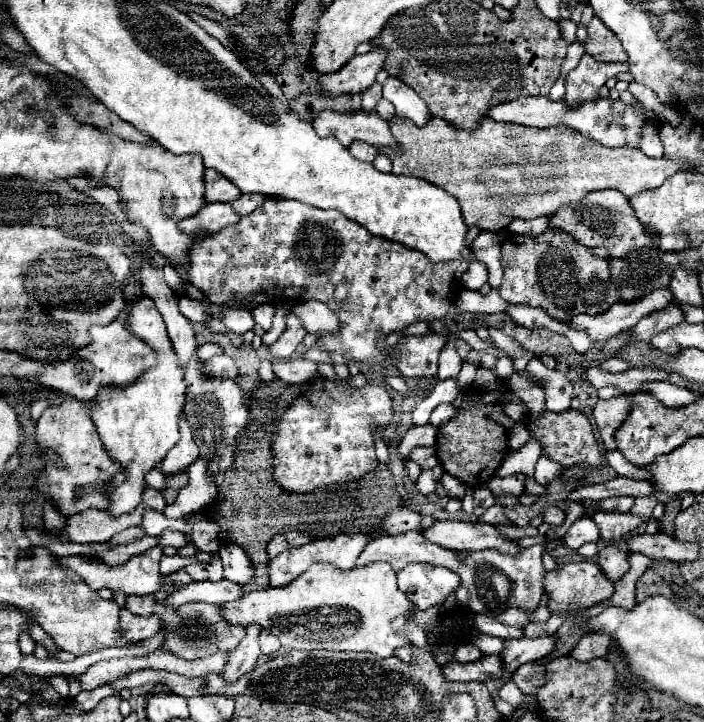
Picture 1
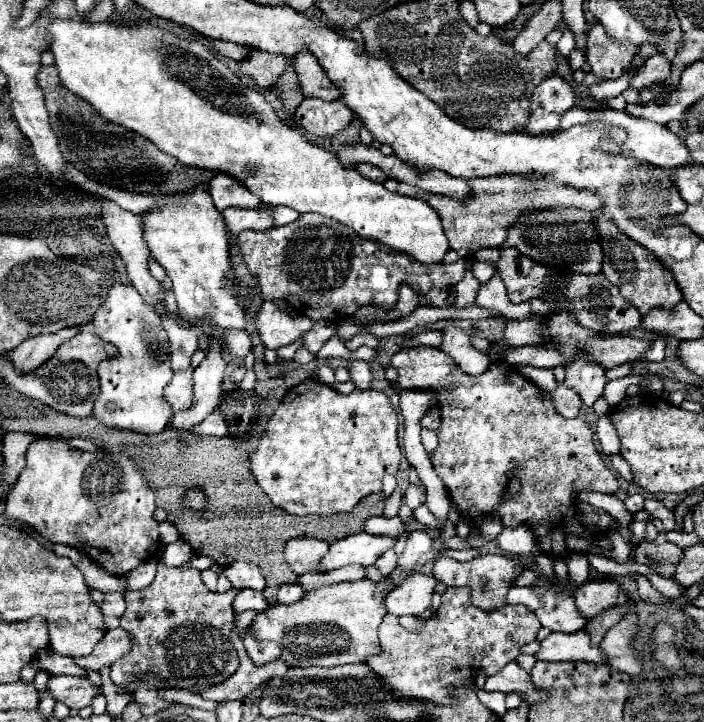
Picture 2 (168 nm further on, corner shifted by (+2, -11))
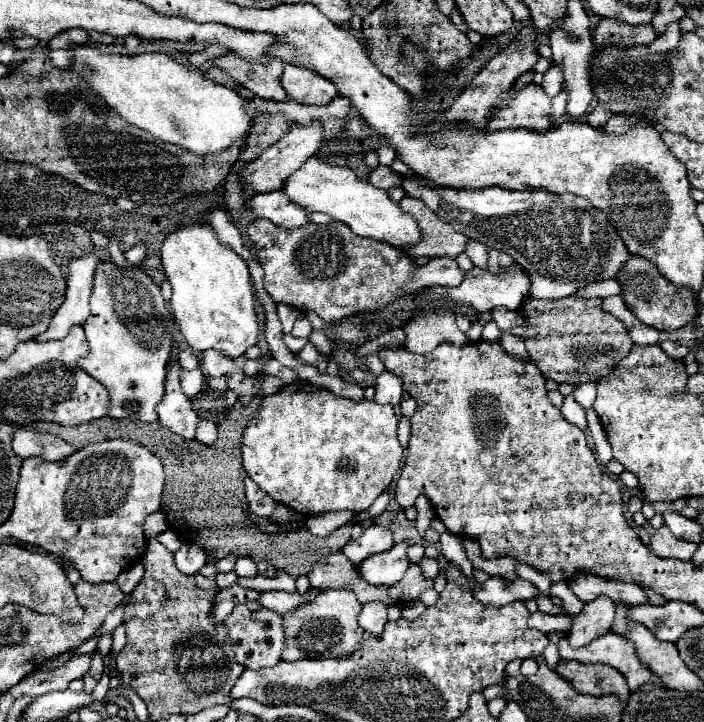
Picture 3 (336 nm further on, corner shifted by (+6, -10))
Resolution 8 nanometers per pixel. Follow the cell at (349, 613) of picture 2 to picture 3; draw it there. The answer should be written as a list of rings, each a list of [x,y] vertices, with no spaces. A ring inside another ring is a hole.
[[[328,589],[312,603],[282,615],[286,645],[282,649],[284,661],[300,659],[348,659],[354,649],[364,641],[364,629],[358,625],[362,603],[350,589]]]

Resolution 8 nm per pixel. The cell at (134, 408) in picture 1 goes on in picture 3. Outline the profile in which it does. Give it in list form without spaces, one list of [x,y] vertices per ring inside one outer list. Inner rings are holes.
[[[100,263],[94,277],[94,291],[90,297],[90,317],[82,327],[90,343],[90,355],[86,359],[80,359],[80,365],[86,373],[90,373],[108,389],[108,415],[118,419],[136,419],[144,423],[156,421],[156,403],[164,395],[166,363],[174,347],[174,331],[178,331],[172,313],[160,295],[160,287],[148,275],[142,275],[134,269],[124,269],[116,263]]]

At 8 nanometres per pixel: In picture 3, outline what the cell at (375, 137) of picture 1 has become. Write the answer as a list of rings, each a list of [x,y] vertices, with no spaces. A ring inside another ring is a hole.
[[[402,175],[402,187],[406,195],[418,197],[426,201],[428,207],[436,215],[442,215],[446,223],[452,223],[456,231],[462,231],[464,235],[470,235],[472,239],[486,243],[490,249],[498,247],[512,255],[518,265],[522,265],[530,279],[530,295],[536,299],[562,299],[574,295],[578,289],[586,287],[588,283],[602,281],[608,277],[614,277],[618,267],[630,257],[626,245],[622,243],[616,229],[610,225],[610,221],[602,215],[602,211],[594,209],[586,199],[570,195],[570,193],[548,193],[542,189],[524,189],[524,191],[512,191],[502,187],[490,187],[482,191],[456,191],[456,189],[444,189],[444,187],[426,187],[418,181],[418,177]]]

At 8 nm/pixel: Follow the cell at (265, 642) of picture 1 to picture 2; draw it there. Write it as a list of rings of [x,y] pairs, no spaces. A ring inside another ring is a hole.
[[[248,626],[246,634],[244,634],[244,646],[246,646],[246,652],[248,652],[250,660],[256,666],[270,664],[270,662],[274,662],[274,660],[278,660],[282,656],[282,648],[278,648],[278,644],[258,642],[258,640],[254,640],[254,636],[250,636],[250,632],[252,632],[252,628]]]

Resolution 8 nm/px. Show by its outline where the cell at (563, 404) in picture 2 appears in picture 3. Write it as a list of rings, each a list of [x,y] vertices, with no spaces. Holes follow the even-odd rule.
[[[566,395],[564,397],[564,403],[560,407],[562,411],[562,417],[570,423],[576,423],[578,427],[586,427],[586,415],[584,415],[584,409],[580,407],[580,403],[574,399],[574,395]]]

